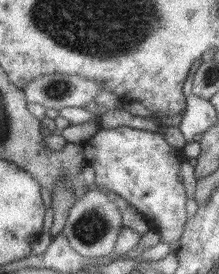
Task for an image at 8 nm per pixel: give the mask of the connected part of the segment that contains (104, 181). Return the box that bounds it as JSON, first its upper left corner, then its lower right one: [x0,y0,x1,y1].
[82,126,189,249]

